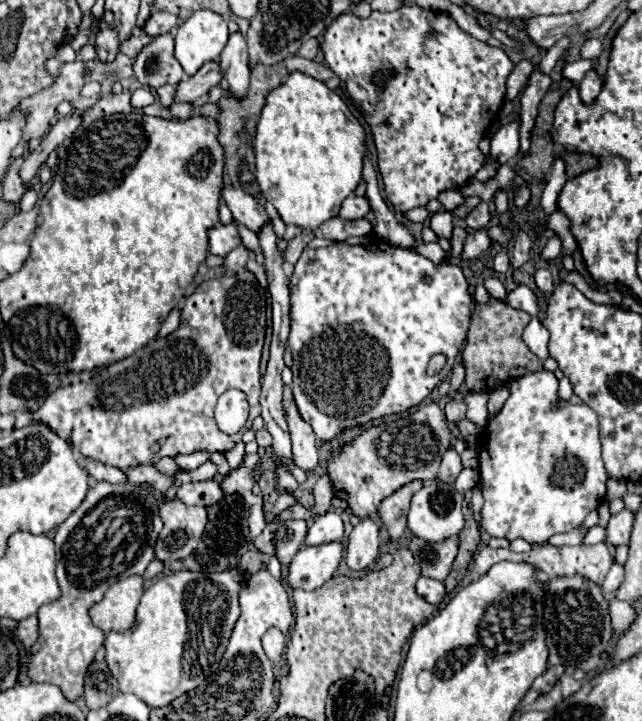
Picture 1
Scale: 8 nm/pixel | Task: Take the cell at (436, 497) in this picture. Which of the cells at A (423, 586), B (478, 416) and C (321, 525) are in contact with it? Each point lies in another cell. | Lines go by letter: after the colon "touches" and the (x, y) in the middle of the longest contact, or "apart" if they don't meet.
A: apart
B: apart
C: apart

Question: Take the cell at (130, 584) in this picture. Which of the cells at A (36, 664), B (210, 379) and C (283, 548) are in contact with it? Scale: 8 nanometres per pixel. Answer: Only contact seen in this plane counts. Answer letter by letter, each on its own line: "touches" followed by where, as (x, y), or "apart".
A: touches (101, 599)
B: apart
C: apart

